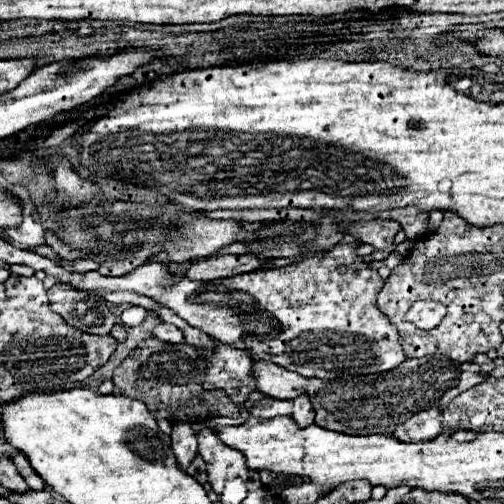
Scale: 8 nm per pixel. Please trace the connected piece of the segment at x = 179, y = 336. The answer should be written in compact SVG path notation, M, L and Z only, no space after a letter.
M159 323L153 329L153 335L165 343L181 343L183 341L183 333L179 327L171 325L171 323Z

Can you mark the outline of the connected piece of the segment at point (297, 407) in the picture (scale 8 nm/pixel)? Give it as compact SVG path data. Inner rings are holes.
M299 395L293 403L295 405L293 405L293 415L291 417L297 421L297 425L299 427L311 425L313 419L315 419L315 411L313 411L313 407L309 403L309 395Z

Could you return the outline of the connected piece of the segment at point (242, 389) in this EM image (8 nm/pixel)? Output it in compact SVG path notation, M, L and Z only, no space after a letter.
M217 343L215 351L205 353L207 361L207 379L205 389L223 389L231 397L235 405L243 405L249 391L255 389L255 381L251 377L251 363L247 351L235 349L231 345Z

